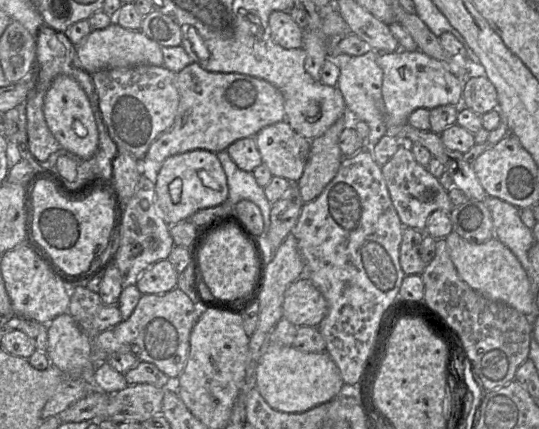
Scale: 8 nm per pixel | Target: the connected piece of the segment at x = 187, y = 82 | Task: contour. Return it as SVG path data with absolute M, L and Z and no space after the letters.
M190 62L175 74L179 104L172 126L150 145L146 161L158 166L172 155L191 150L226 151L237 140L255 137L269 125L285 120L284 98L271 83L240 73L214 73Z

